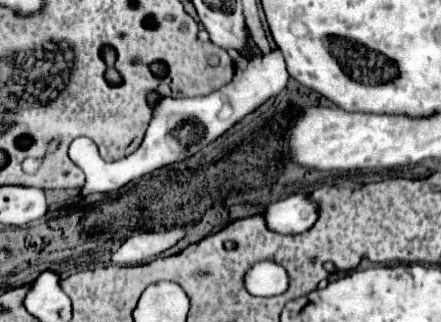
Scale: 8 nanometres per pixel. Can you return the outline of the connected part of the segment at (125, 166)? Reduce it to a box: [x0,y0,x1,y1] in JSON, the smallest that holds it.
[70,49,288,197]

